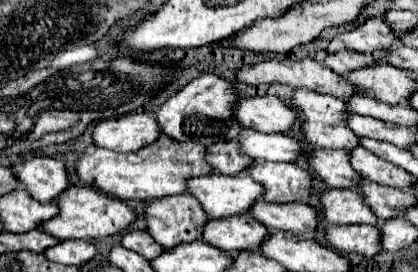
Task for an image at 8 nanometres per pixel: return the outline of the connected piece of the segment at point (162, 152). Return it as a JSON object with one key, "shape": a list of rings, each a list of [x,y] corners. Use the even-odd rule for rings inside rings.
{"shape":[[[161,135],[153,145],[135,153],[113,153],[109,149],[93,149],[77,161],[77,175],[87,185],[99,191],[123,199],[123,201],[153,201],[169,195],[187,193],[189,177],[213,175],[215,169],[205,159],[205,147],[193,141],[173,141]]]}

